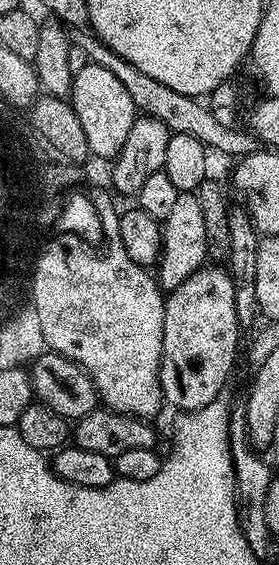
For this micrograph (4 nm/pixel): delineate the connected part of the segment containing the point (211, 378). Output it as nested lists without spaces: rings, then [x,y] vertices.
[[[216,263],[205,264],[167,294],[164,302],[164,334],[160,356],[160,389],[164,400],[176,411],[201,409],[217,400],[232,368],[236,365],[236,348],[240,345],[242,326],[234,307],[234,283],[227,268]]]

